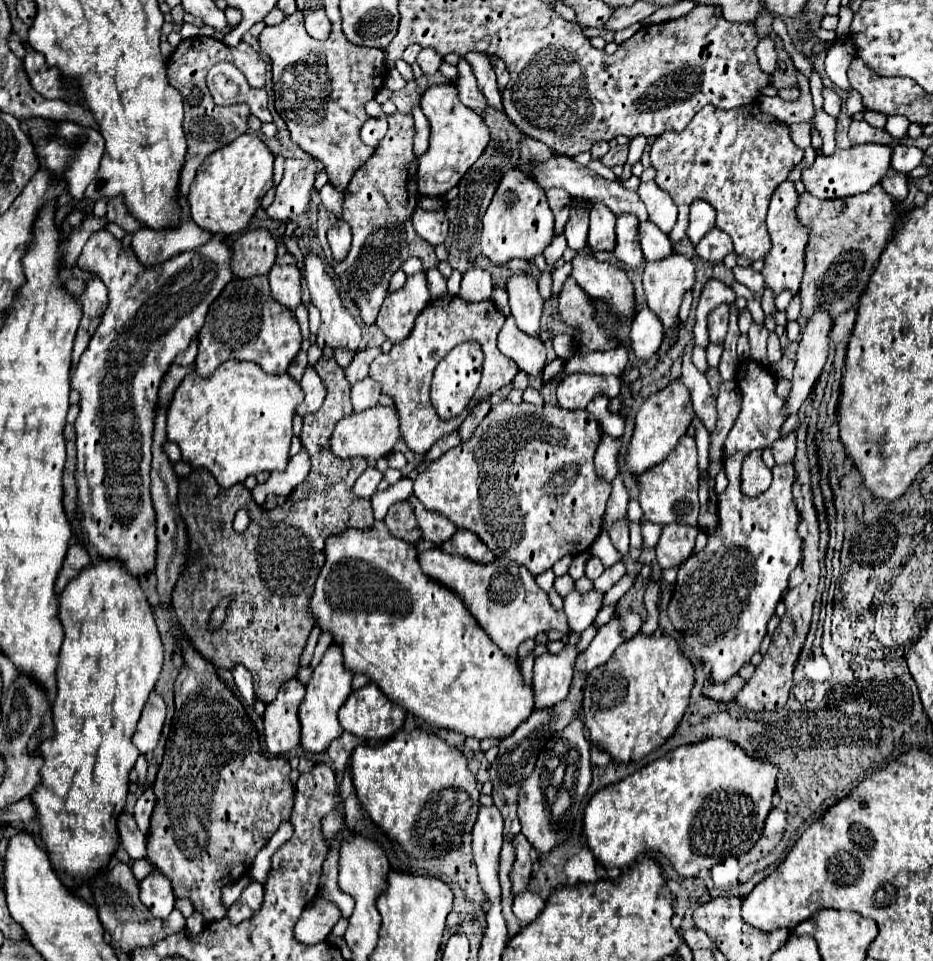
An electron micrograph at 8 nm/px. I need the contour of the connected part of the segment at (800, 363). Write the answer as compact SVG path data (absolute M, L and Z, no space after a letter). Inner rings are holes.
M823 308L815 310L815 314L807 320L807 326L803 330L803 338L797 350L793 390L787 398L787 408L783 410L785 416L795 414L805 402L805 398L811 394L811 388L827 362L831 326L833 326L833 318Z

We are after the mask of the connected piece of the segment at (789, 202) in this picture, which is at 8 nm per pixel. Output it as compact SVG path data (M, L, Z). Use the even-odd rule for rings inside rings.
M783 182L769 204L769 214L767 214L767 228L773 240L773 248L767 254L765 260L765 268L763 268L763 278L769 284L769 288L773 290L773 294L779 294L783 290L789 290L791 294L797 294L799 290L799 282L803 276L803 268L805 268L805 246L807 246L807 236L809 236L809 228L799 224L795 208L799 204L799 194L793 186L793 182Z

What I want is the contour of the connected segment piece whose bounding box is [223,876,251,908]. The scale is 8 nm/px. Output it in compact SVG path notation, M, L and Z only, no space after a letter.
M245 876L239 884L235 884L235 886L227 886L227 888L223 888L223 904L229 908L237 898L239 898L239 894L243 892L243 886L247 886L251 882L251 878L249 876Z

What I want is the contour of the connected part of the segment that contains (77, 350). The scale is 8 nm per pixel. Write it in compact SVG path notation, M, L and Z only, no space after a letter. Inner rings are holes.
M93 276L87 282L87 290L79 296L79 302L83 306L83 318L81 318L81 326L77 330L75 346L73 346L73 368L79 362L79 356L85 352L95 330L99 328L103 312L107 310L107 302L109 302L107 288L103 286L103 282L99 282L99 278Z

